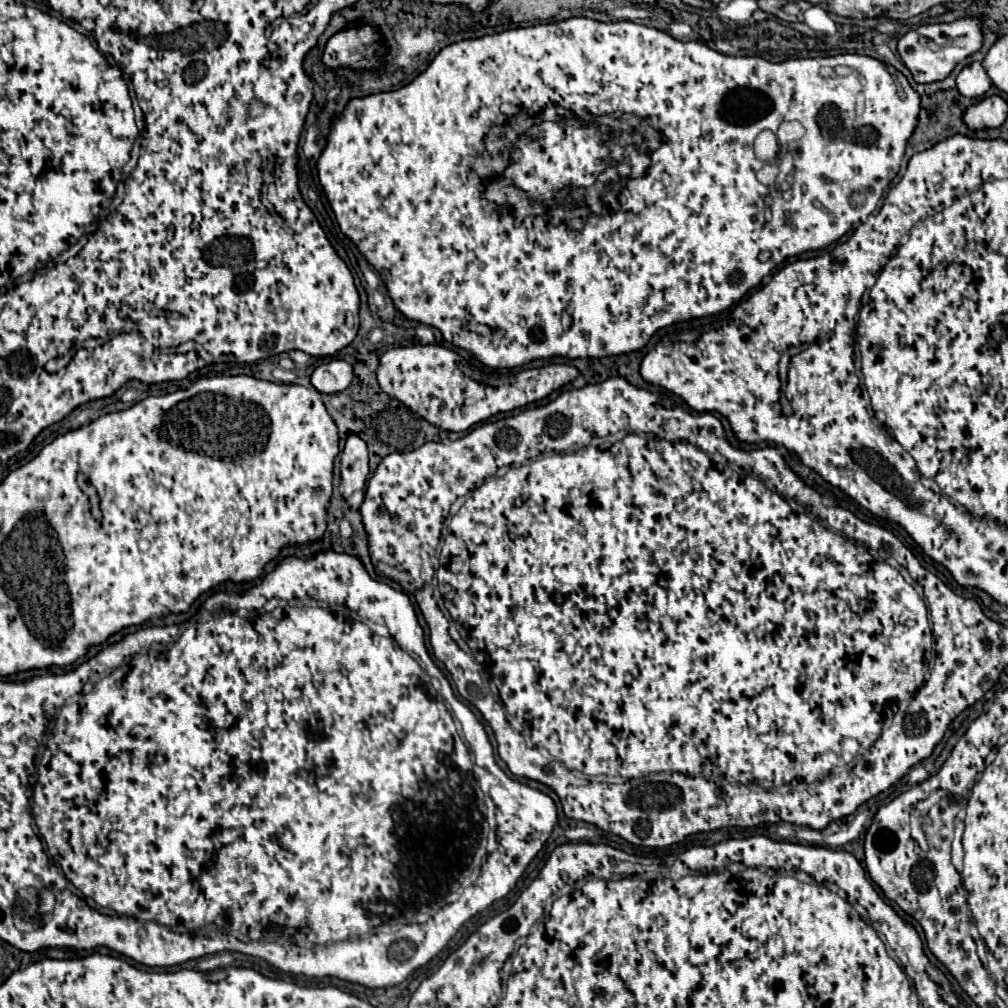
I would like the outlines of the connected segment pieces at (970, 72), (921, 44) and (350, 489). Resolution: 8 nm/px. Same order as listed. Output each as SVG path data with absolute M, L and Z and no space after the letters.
M971 62L957 76L957 88L965 98L981 98L991 88L991 80L981 62Z
M959 18L955 22L941 22L941 24L923 24L915 30L909 30L897 44L897 52L905 66L911 70L913 80L919 84L929 84L937 80L945 80L951 70L965 60L967 56L975 54L983 44L981 20L979 18Z
M351 434L345 442L345 450L340 454L341 478L339 490L343 498L349 498L353 492L364 491L369 476L369 460L367 460L367 444Z

